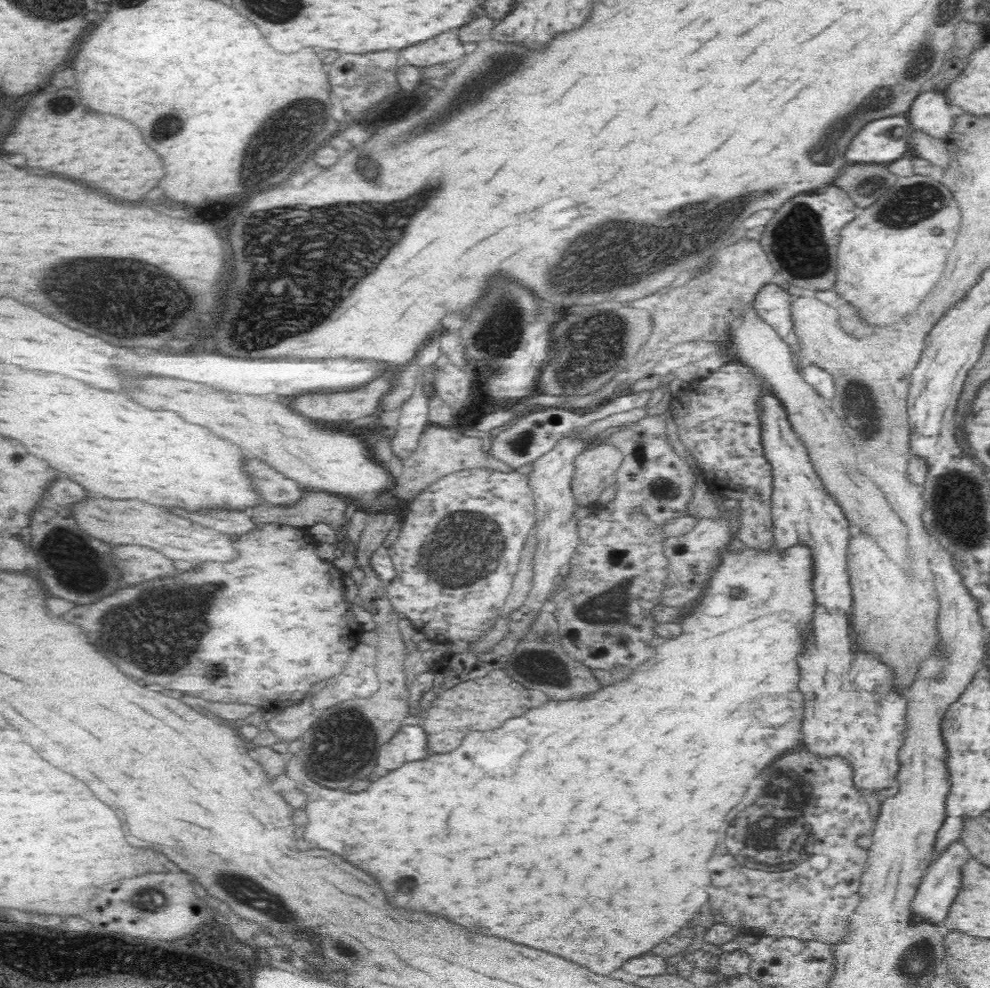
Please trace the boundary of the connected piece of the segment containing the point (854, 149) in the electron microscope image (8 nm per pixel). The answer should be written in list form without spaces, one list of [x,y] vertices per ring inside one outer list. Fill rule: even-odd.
[[[880,118],[868,122],[857,132],[846,149],[846,160],[852,162],[884,163],[912,153],[906,146],[910,124],[904,118]]]

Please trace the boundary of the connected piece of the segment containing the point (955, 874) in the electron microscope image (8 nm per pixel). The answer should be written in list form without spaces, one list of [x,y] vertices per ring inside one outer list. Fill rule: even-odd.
[[[930,862],[912,900],[914,914],[932,922],[946,918],[952,900],[962,886],[962,866],[966,862]]]

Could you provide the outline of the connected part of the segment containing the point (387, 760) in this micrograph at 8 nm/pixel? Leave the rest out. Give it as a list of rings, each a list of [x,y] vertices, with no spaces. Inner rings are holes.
[[[402,726],[400,732],[378,748],[376,766],[384,770],[400,768],[404,762],[414,762],[426,756],[426,734],[418,726]]]

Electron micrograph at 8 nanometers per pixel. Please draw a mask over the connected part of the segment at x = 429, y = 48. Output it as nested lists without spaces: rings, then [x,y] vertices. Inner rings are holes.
[[[442,34],[436,36],[434,40],[410,46],[402,50],[402,58],[408,60],[405,62],[410,66],[416,66],[418,69],[426,68],[426,66],[434,66],[434,64],[442,64],[452,62],[464,54],[462,50],[462,41],[458,40],[456,34]]]

